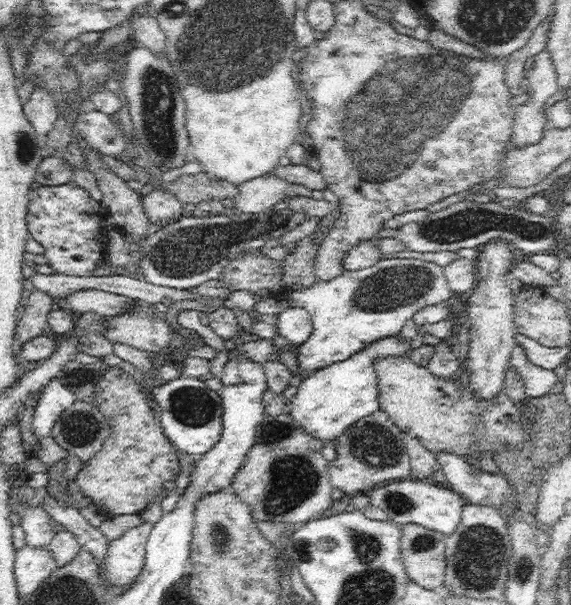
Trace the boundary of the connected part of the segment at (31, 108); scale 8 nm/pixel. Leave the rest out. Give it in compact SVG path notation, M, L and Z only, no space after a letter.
M34 88L29 100L24 102L23 106L23 113L39 137L44 139L51 129L56 129L59 108L57 102L47 92L47 88Z

